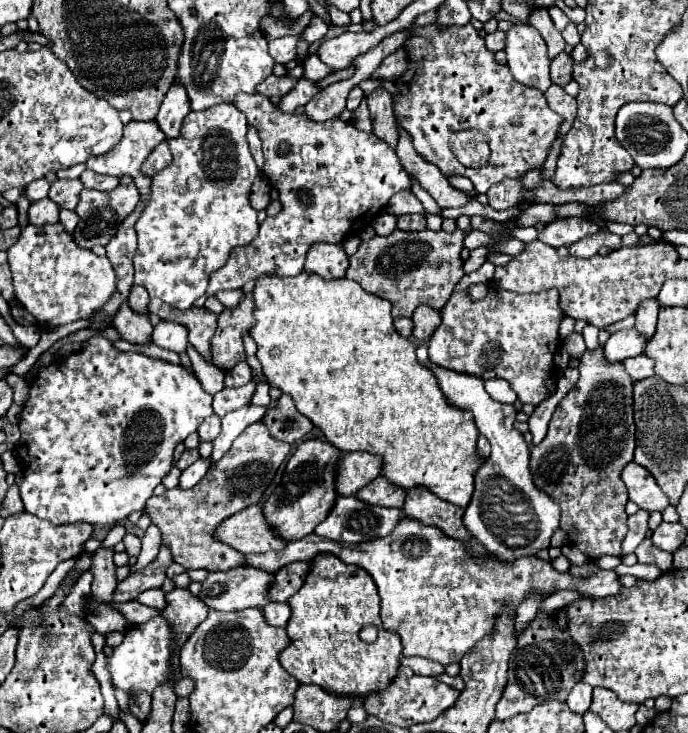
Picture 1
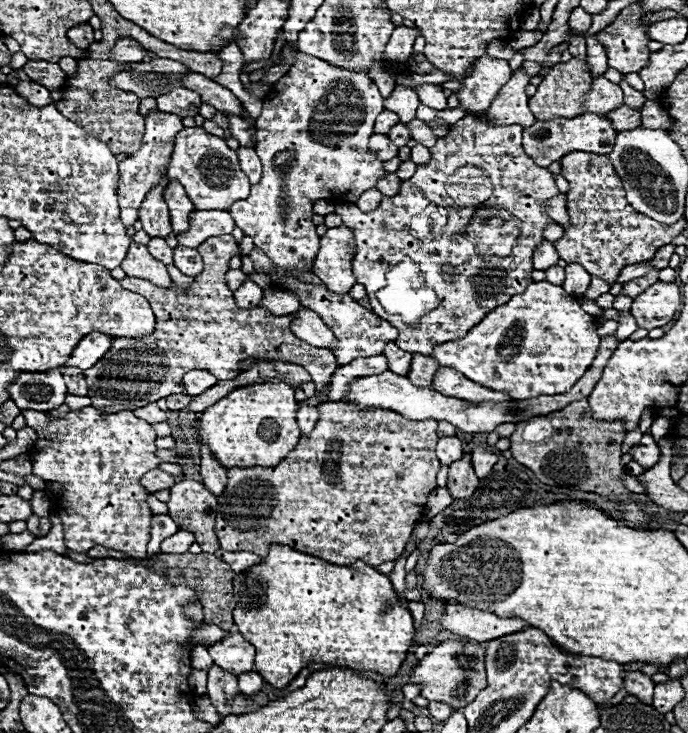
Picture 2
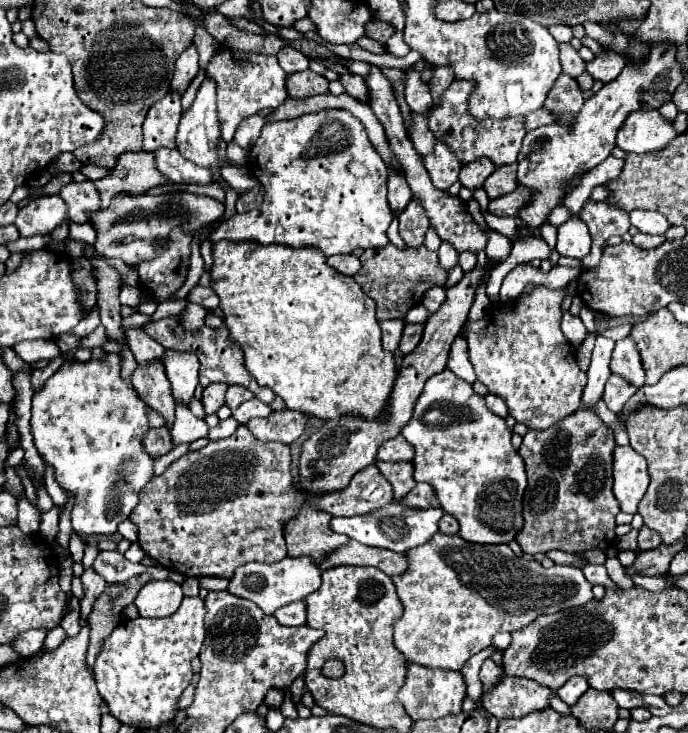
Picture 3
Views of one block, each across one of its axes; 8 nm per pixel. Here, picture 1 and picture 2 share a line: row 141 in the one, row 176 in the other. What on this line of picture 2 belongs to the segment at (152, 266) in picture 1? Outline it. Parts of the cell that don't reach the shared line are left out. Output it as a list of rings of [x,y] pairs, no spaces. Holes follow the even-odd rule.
[[[182,128],[176,134],[168,178],[174,178],[184,186],[196,208],[228,210],[234,200],[242,200],[250,192],[248,176],[242,172],[236,152],[226,146],[226,140],[204,132],[202,128]]]

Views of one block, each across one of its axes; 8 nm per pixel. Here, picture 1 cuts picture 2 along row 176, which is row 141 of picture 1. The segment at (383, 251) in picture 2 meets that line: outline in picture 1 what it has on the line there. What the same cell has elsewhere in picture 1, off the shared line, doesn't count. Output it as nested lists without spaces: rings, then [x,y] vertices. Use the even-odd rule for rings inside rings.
[[[426,24],[426,26],[408,26],[410,36],[402,44],[408,54],[408,68],[406,72],[394,80],[398,88],[398,96],[394,98],[394,116],[402,130],[406,130],[412,138],[414,150],[420,158],[426,162],[438,166],[438,170],[450,178],[450,176],[466,176],[472,180],[478,194],[486,194],[492,184],[498,184],[504,178],[522,178],[532,168],[540,168],[548,156],[548,150],[552,142],[558,136],[558,130],[564,122],[564,118],[548,108],[548,102],[544,94],[536,88],[524,86],[518,82],[508,66],[502,66],[494,60],[494,52],[490,52],[484,44],[484,38],[478,36],[472,24],[466,26],[438,26],[438,24]],[[464,128],[474,128],[490,136],[490,148],[492,156],[486,166],[482,168],[464,168],[450,150],[450,136],[454,132],[460,132]]]

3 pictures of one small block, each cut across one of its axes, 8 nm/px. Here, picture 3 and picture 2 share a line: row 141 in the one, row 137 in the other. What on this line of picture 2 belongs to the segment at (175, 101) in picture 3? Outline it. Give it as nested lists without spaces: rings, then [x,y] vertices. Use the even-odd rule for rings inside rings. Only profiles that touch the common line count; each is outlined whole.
[[[150,112],[146,116],[146,134],[142,140],[142,148],[134,154],[128,156],[124,162],[118,164],[120,168],[120,184],[118,184],[118,202],[120,202],[120,220],[126,228],[130,228],[138,220],[138,208],[146,194],[158,186],[160,178],[166,174],[170,166],[170,152],[174,148],[174,136],[182,128],[182,118],[170,116],[164,112]]]

